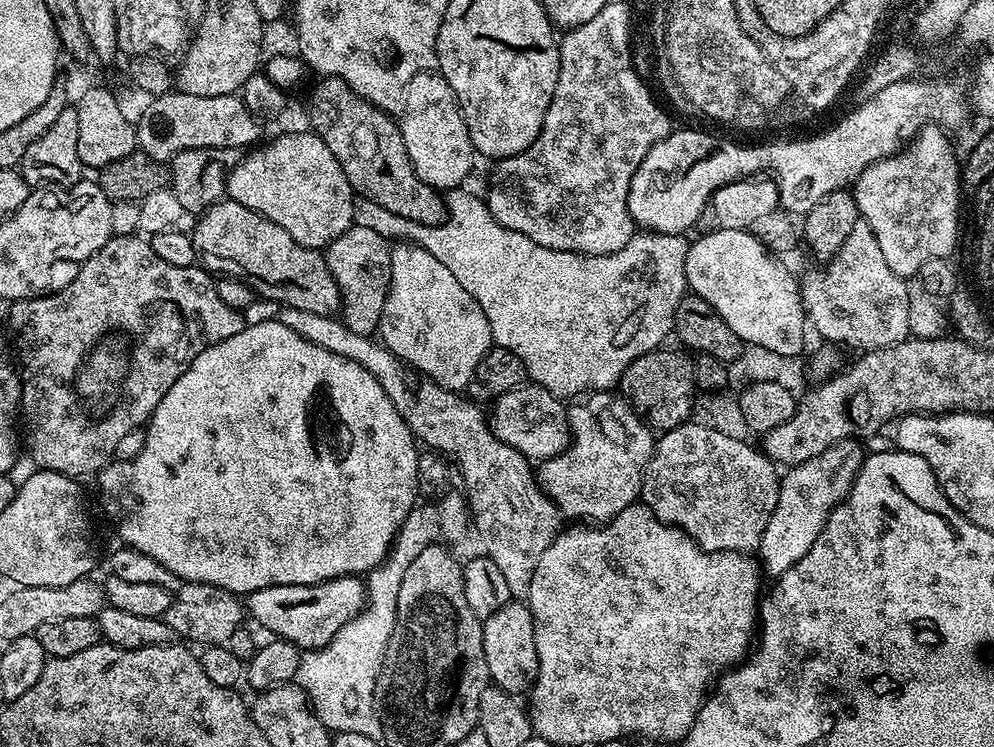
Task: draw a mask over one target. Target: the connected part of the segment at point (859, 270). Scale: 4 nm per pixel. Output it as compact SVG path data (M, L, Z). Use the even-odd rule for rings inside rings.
M865 220L856 221L854 230L850 230L850 238L838 250L838 254L827 261L825 272L808 272L800 280L800 297L804 303L806 320L816 327L820 336L825 336L833 345L849 344L856 350L885 348L909 339L907 324L907 298L905 277L894 274L886 260L882 258L882 250L878 250L877 239Z

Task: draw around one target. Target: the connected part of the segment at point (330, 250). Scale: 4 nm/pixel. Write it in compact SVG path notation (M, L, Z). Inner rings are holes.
M353 224L326 249L328 269L340 287L342 319L345 324L363 336L372 336L380 323L380 311L388 296L392 281L392 248L382 235Z

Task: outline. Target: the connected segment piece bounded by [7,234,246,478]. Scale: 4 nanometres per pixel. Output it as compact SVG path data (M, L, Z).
M113 235L89 259L79 265L76 277L65 288L57 287L43 296L34 296L30 300L13 300L7 305L8 328L12 331L11 343L14 345L14 356L18 361L20 373L20 406L22 409L22 428L28 431L28 452L37 469L45 468L51 472L61 472L73 478L81 478L87 472L99 473L105 464L113 459L116 447L131 434L135 428L143 429L151 420L158 402L166 398L166 390L182 378L182 374L190 366L190 362L202 350L222 342L226 338L234 338L244 329L244 313L241 309L226 306L222 298L218 298L216 280L211 271L200 266L170 266L170 262L162 262L158 254L154 254L151 243L143 235Z

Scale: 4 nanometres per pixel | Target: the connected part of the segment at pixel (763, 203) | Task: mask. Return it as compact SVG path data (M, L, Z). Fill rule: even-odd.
M751 176L741 178L712 192L711 198L703 207L698 222L694 225L699 233L716 233L718 230L744 230L753 235L761 235L768 250L775 255L784 256L800 244L801 231L784 216L781 220L770 220L780 208L780 189L775 179Z

